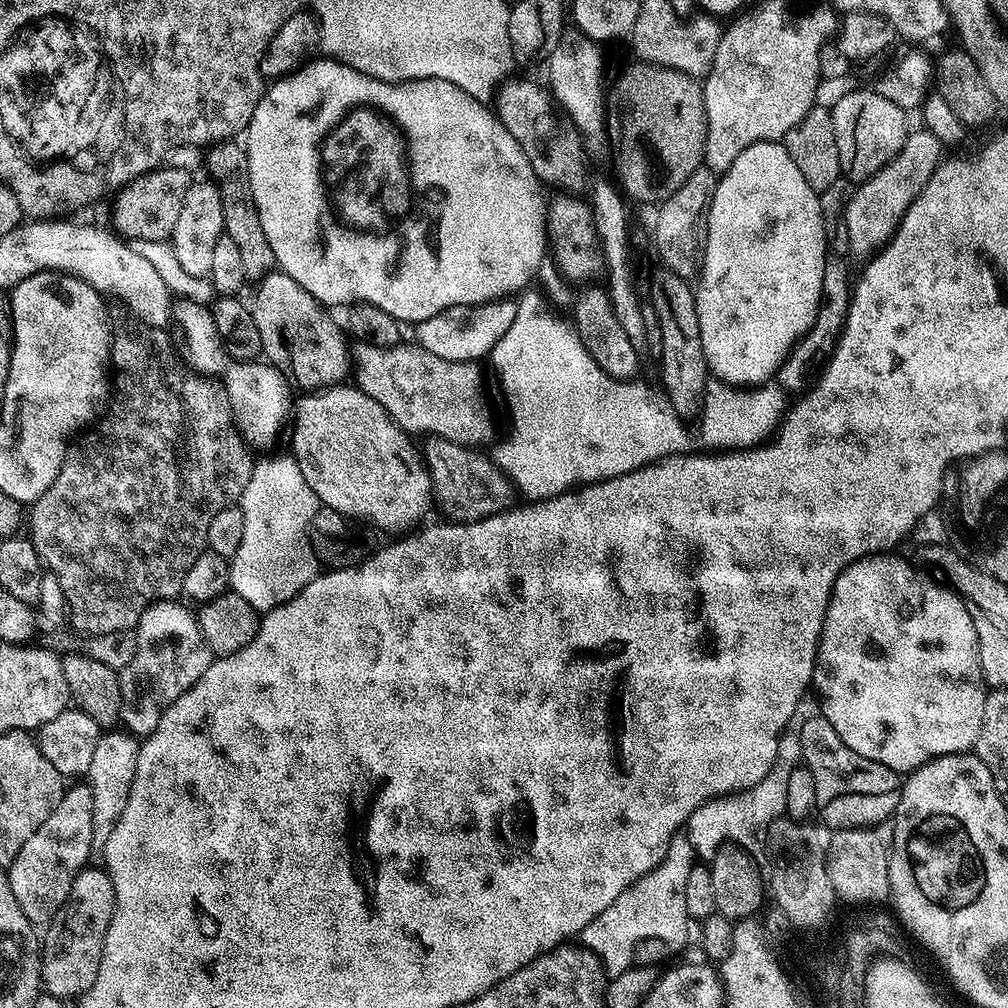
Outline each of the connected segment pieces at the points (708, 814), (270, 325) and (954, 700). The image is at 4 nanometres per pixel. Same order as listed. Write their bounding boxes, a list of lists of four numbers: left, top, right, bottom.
[[686,698,818,862],[250,270,353,390],[812,554,986,774]]

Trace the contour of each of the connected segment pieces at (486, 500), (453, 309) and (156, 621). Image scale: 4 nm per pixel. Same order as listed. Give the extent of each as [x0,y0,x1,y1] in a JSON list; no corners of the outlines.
[[422,438,514,522],[413,299,517,362],[121,600,214,738]]

